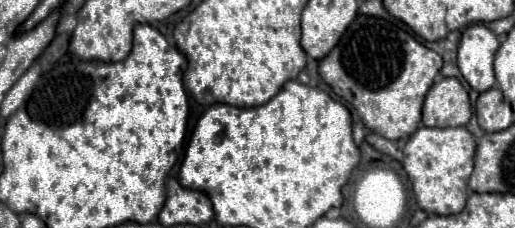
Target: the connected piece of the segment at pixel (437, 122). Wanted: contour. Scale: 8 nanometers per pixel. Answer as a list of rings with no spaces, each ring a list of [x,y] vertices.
[[[442,77],[436,81],[422,109],[422,123],[426,127],[460,127],[472,117],[468,91],[454,77]]]

